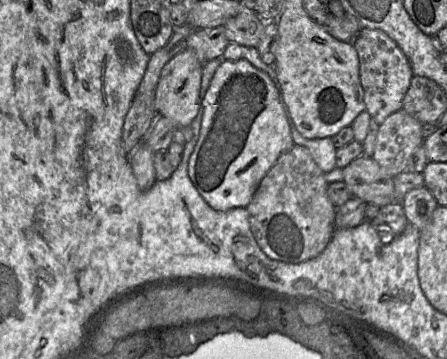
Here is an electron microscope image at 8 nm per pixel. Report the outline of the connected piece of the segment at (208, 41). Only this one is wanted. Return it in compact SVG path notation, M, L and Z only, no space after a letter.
M224 26L195 29L187 39L186 49L193 50L199 60L206 63L222 57L228 43Z

